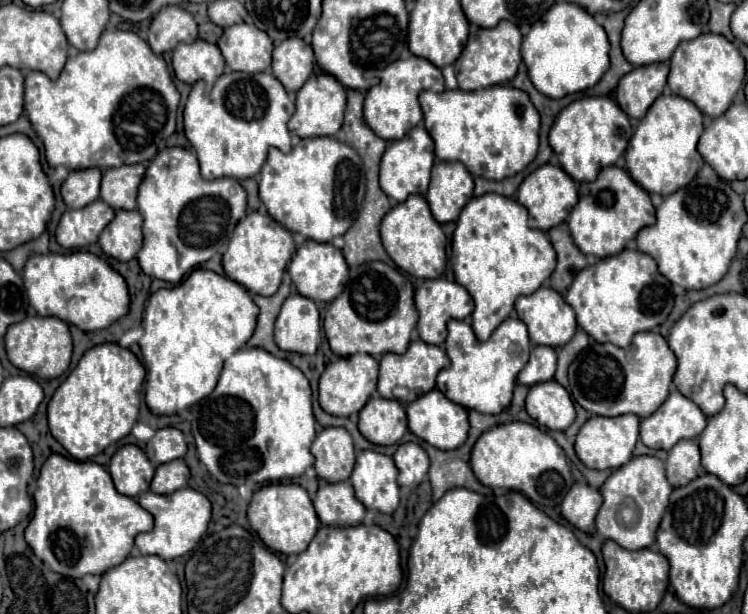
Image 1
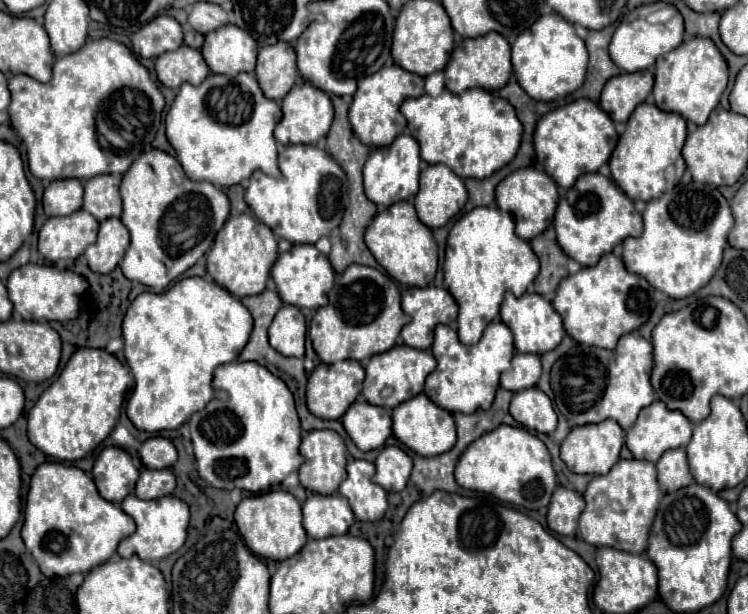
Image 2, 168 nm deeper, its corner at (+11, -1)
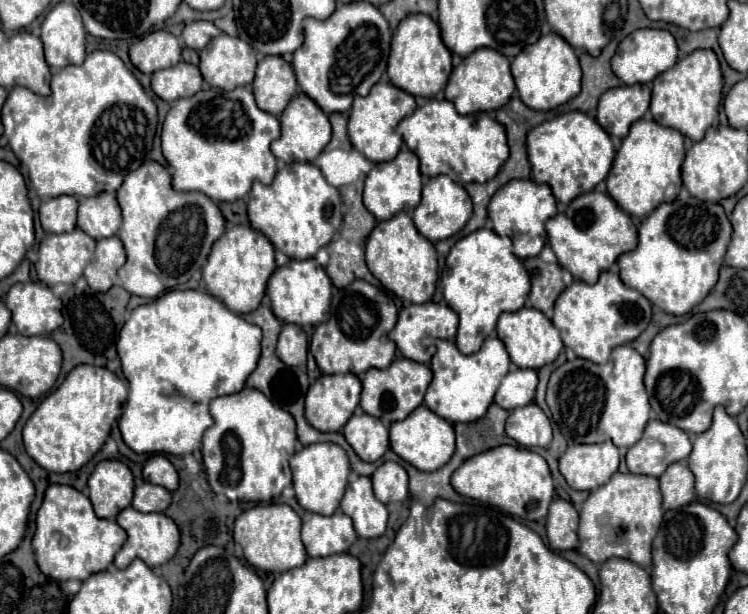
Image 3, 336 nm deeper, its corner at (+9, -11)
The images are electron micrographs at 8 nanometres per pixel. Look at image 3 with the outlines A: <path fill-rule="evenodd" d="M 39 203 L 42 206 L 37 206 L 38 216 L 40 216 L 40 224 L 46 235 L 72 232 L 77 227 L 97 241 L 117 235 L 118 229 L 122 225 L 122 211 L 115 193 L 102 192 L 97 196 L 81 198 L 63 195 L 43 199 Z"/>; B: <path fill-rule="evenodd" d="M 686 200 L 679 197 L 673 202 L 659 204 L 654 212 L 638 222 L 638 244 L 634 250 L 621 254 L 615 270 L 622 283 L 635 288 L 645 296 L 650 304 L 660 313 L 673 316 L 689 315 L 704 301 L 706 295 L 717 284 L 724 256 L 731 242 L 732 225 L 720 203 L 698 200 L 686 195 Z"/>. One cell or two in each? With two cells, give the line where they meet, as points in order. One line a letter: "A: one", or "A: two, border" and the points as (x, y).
A: two, border (78, 198), (76, 208), (77, 226)
B: one

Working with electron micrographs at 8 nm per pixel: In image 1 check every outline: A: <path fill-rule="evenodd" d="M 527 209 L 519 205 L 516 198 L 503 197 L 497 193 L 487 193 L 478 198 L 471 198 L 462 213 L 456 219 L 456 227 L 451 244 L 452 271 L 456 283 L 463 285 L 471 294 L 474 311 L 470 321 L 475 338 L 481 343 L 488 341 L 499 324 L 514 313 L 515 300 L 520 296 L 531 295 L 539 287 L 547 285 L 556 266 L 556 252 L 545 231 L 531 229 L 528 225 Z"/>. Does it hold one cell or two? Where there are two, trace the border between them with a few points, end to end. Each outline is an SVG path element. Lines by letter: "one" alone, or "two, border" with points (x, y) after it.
A: one

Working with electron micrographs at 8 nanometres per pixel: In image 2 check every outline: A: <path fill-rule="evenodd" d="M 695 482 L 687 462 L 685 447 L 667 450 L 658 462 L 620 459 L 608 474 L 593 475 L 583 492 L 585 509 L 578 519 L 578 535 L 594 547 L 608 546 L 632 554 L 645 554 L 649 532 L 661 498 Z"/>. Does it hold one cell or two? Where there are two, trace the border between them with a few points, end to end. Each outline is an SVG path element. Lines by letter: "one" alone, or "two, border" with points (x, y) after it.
A: two, border (655, 463), (656, 484), (663, 493)

